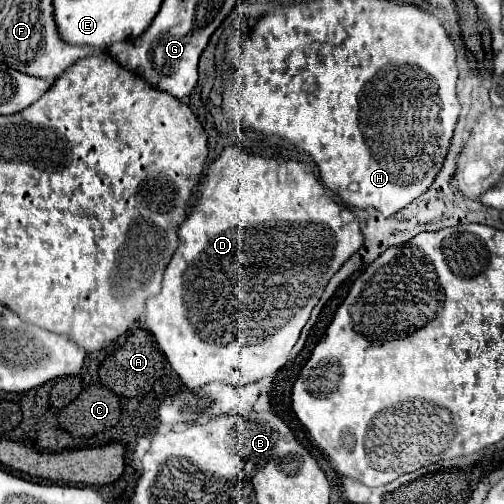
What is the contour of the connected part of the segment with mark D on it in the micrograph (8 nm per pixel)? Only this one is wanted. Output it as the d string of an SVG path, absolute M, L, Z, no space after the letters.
M225 148L225 152L209 166L205 180L201 182L199 198L193 206L193 212L179 226L179 232L181 232L179 246L173 254L173 260L169 262L169 266L165 270L161 292L147 300L145 328L155 336L157 344L163 350L163 354L167 356L171 368L179 374L179 378L183 380L183 384L187 388L199 388L199 386L205 386L211 382L223 382L223 384L243 388L243 386L257 382L265 376L275 376L287 364L289 352L293 350L293 346L301 334L301 328L309 320L309 314L311 314L313 306L319 302L327 282L343 266L343 262L353 252L357 252L359 246L363 244L363 234L359 230L357 216L345 204L337 204L325 192L321 182L311 172L307 172L303 162L299 162L299 160L287 162L287 174L279 174L277 168L279 168L277 160L261 158L261 156L245 156L235 148L233 150Z

